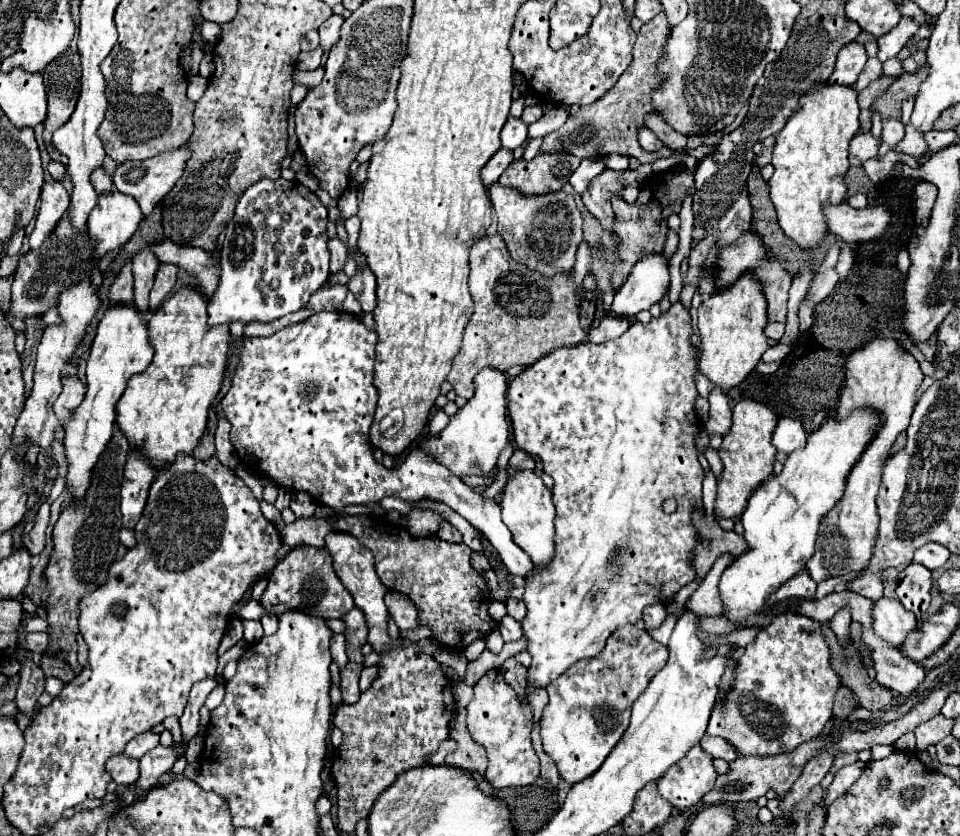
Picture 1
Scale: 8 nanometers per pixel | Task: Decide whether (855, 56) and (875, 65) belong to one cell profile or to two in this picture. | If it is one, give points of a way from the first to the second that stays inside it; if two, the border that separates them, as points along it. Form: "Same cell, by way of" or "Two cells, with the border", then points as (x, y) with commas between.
Two cells, with the border (854, 86), (854, 83), (856, 83), (858, 77), (863, 73), (864, 67), (866, 66), (866, 63), (868, 62), (869, 58)

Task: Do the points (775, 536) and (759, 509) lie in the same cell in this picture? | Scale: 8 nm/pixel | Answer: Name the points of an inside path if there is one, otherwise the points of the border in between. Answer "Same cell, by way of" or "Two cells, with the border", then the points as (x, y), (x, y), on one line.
Same cell, by way of (776, 530), (762, 519)

